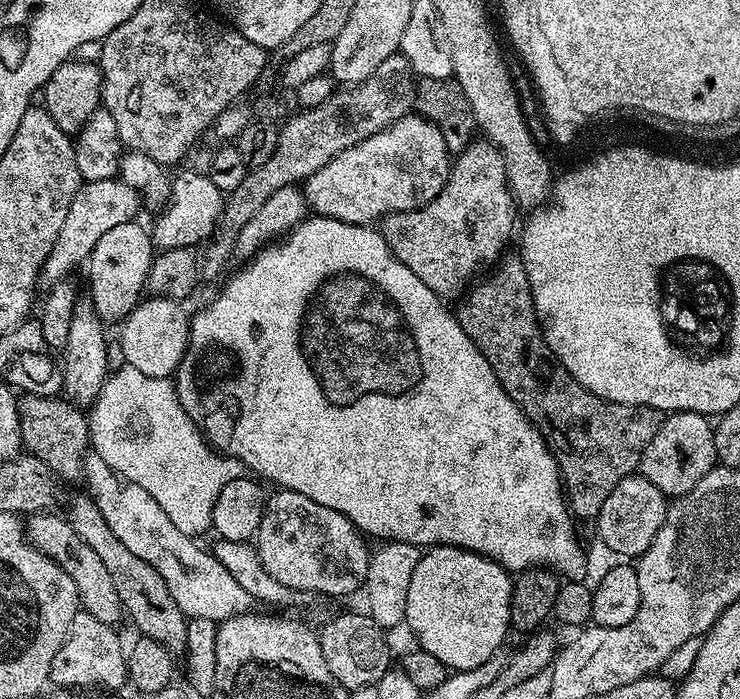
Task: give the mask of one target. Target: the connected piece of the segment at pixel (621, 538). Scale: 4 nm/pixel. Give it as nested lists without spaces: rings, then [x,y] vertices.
[[[635,472],[622,478],[617,486],[614,486],[610,495],[602,504],[594,525],[603,544],[612,552],[620,555],[620,558],[639,558],[654,540],[662,522],[665,521],[665,514],[668,512],[668,500],[658,486],[650,482],[645,476]]]

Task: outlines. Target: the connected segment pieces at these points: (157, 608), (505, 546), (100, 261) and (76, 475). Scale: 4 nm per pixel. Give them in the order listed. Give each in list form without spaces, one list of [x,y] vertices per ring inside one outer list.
[[[81,494],[74,497],[68,504],[66,519],[78,534],[78,538],[82,538],[86,546],[93,548],[98,558],[102,558],[114,582],[114,590],[118,590],[120,605],[124,608],[127,619],[132,619],[133,626],[138,630],[137,633],[162,642],[162,646],[166,646],[174,654],[183,653],[189,617],[178,608],[178,602],[174,602],[169,587],[166,586],[166,582],[162,582],[162,574],[158,574],[158,570],[154,570],[150,562],[142,562],[142,558],[136,557],[124,543],[118,542],[114,530],[106,526],[106,518],[102,518],[102,510],[98,510],[91,496]]]
[[[312,214],[309,215],[307,220],[303,220],[298,227],[292,229],[287,236],[283,237],[282,243],[273,242],[261,248],[255,256],[251,257],[250,262],[245,264],[248,265],[241,272],[234,273],[229,278],[228,285],[197,316],[193,315],[191,317],[188,345],[185,348],[184,357],[174,373],[176,393],[182,402],[182,406],[190,414],[190,418],[194,423],[199,426],[205,440],[217,452],[226,456],[236,457],[236,459],[243,462],[245,469],[249,473],[255,474],[265,481],[273,480],[276,486],[279,486],[281,489],[297,492],[298,494],[306,494],[306,498],[314,498],[314,502],[318,502],[321,506],[330,506],[330,510],[338,510],[338,514],[345,516],[354,527],[360,529],[365,537],[377,536],[380,542],[400,541],[419,546],[449,544],[451,548],[465,548],[471,552],[482,554],[494,562],[498,562],[512,574],[519,574],[528,568],[550,568],[564,578],[583,577],[584,552],[580,549],[580,540],[576,537],[575,526],[572,525],[574,517],[569,509],[566,493],[562,487],[560,467],[556,461],[556,456],[548,446],[548,442],[542,438],[540,431],[526,418],[526,414],[518,406],[518,402],[514,402],[514,398],[510,398],[510,394],[506,394],[506,390],[498,382],[490,362],[486,362],[482,350],[478,350],[478,346],[474,346],[474,342],[466,334],[466,330],[462,330],[462,326],[456,321],[455,311],[451,307],[448,309],[444,305],[447,303],[441,297],[436,296],[434,290],[430,290],[430,286],[426,286],[426,282],[422,282],[422,278],[418,278],[418,274],[414,274],[414,270],[410,270],[396,257],[390,250],[388,243],[384,241],[384,237],[380,235],[375,227],[351,224],[350,222],[335,220],[329,216]]]
[[[136,220],[126,222],[122,226],[114,226],[114,230],[102,234],[98,246],[94,246],[86,261],[89,292],[87,295],[101,320],[120,322],[134,311],[148,283],[153,255],[154,245],[149,229],[143,228]]]
[[[59,395],[19,397],[22,444],[31,455],[46,462],[61,481],[79,481],[84,475],[84,458],[90,452],[88,416],[80,413],[83,411],[71,399],[60,399]]]

